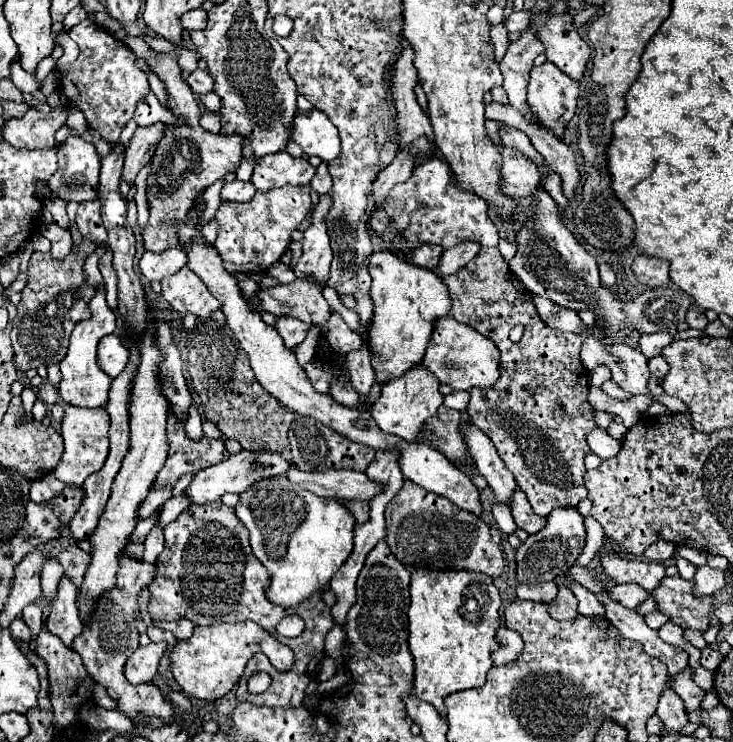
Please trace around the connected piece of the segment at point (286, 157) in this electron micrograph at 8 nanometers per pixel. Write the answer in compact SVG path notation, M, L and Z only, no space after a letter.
M285 150L261 156L255 164L251 182L257 190L271 190L281 186L305 186L313 178L313 166L305 158L293 158Z

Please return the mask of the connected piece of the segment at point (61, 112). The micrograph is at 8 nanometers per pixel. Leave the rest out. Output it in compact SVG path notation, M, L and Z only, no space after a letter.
M29 108L21 118L9 118L3 124L5 142L17 148L53 148L55 146L55 132L59 126L65 124L69 108L55 108L51 114L45 116L43 112Z

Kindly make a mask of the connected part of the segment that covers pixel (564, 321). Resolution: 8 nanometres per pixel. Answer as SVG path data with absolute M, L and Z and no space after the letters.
M535 296L535 306L537 306L537 312L539 312L541 320L545 322L545 326L561 332L586 333L586 325L577 312L563 308L541 296Z

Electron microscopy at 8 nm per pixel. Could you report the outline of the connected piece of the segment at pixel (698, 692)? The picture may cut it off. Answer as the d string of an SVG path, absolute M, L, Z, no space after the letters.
M689 668L677 676L677 680L673 682L673 688L675 688L675 692L683 698L687 712L697 710L699 704L701 704L701 700L703 700L703 696L705 696L705 690L701 690L701 688L693 682Z

